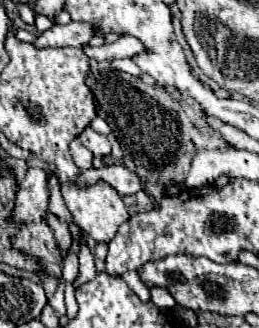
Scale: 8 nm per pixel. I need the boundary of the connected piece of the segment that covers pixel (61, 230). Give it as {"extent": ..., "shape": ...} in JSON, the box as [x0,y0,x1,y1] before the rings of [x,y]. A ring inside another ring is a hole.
{"extent":[46,214,72,250],"shape":[[[48,214],[46,220],[48,220],[48,224],[54,228],[54,234],[56,234],[56,240],[58,240],[60,248],[62,248],[62,250],[68,250],[70,244],[72,244],[72,236],[70,236],[70,232],[68,232],[68,226],[66,226],[62,220],[58,220],[54,214]]]}

